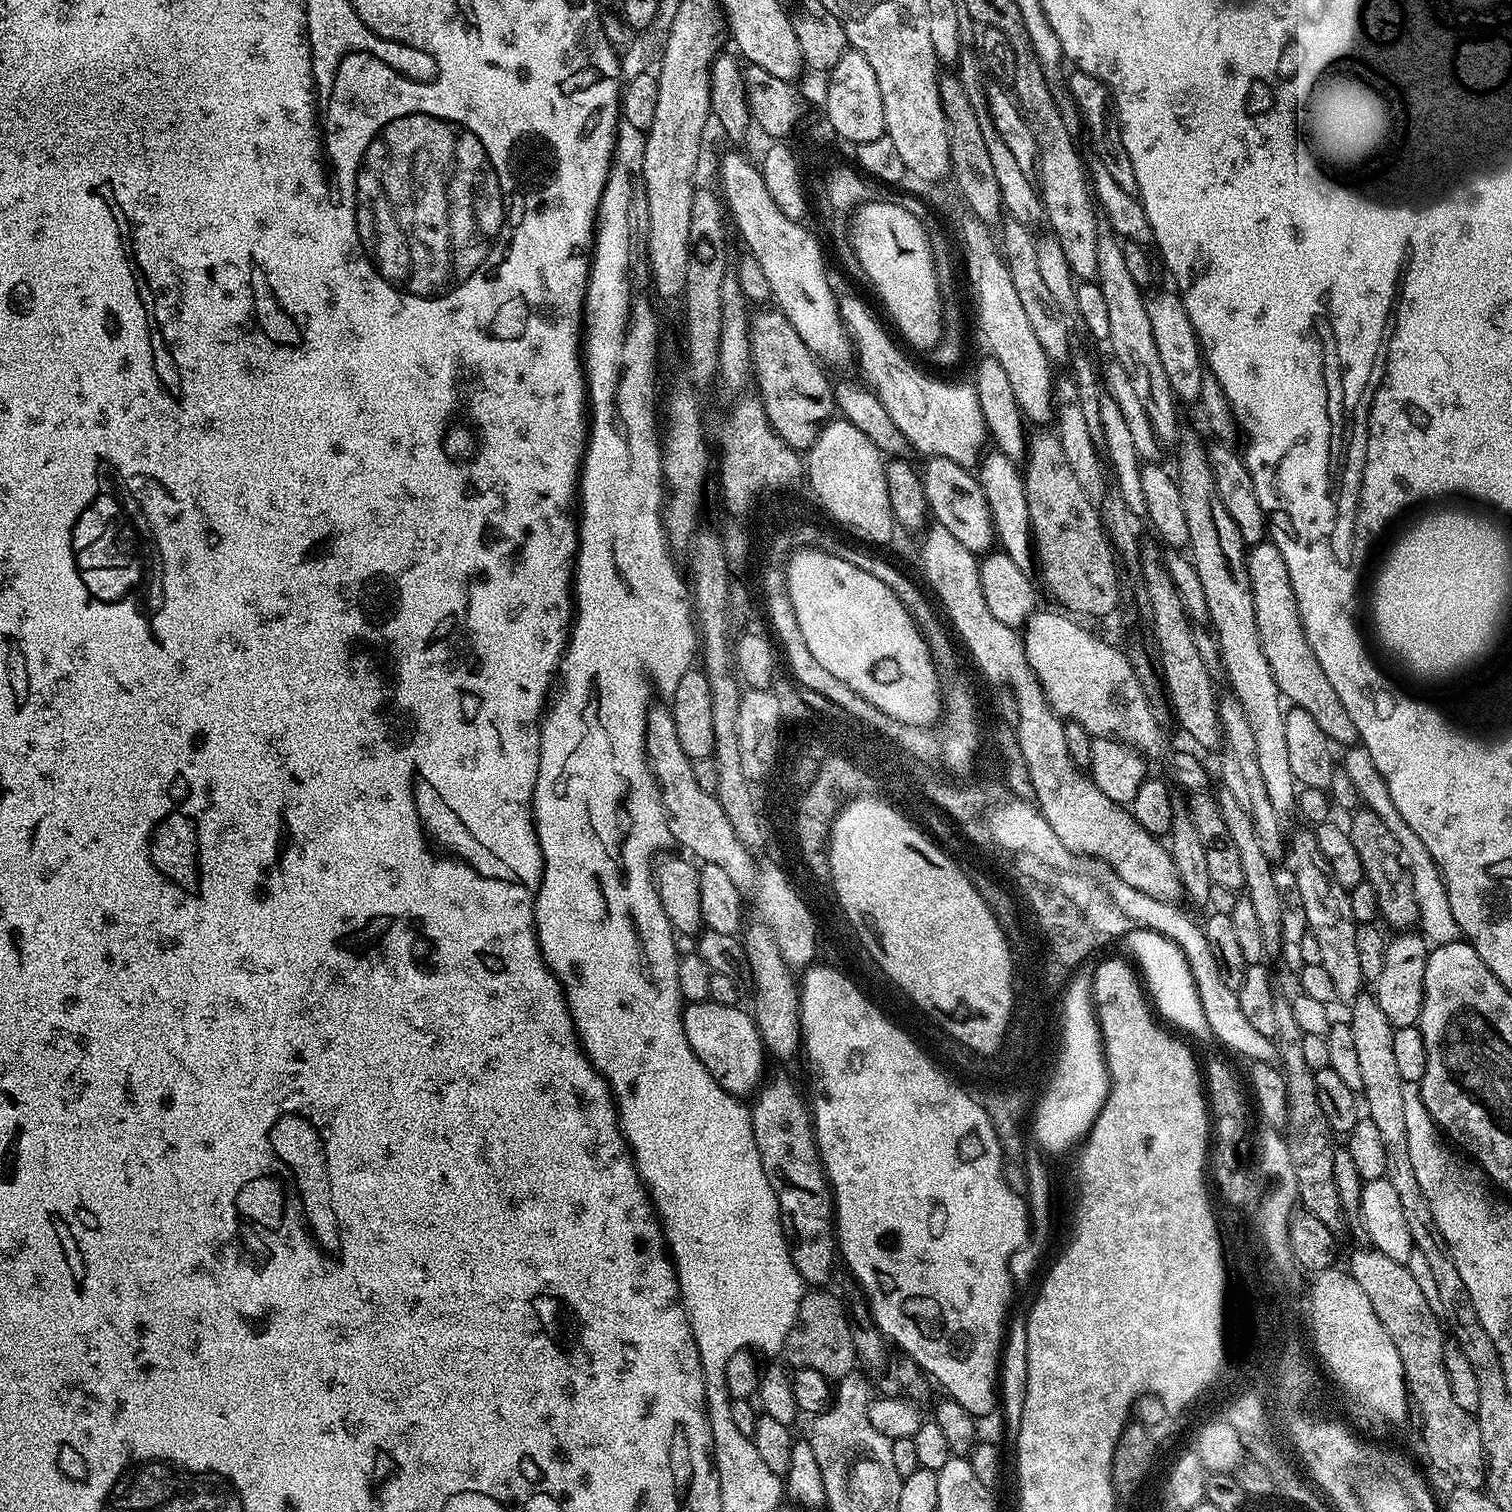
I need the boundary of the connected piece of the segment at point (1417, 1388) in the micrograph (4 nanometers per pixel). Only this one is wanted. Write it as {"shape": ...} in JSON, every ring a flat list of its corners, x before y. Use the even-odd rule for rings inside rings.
{"shape":[[1363,1247,1356,1248,1349,1254,1346,1271,1354,1278,1354,1282,1358,1282,1358,1286,1362,1286,1366,1298,1370,1298,1370,1306,1374,1306,1374,1314,1378,1314,1378,1322,1386,1326,1386,1334,1390,1334,1390,1342,1394,1342,1398,1350,1398,1358,1402,1358,1408,1398,1414,1409,1414,1416,1420,1419,1420,1436,1424,1439,1424,1452,1428,1455,1429,1462,1442,1475,1449,1476,1453,1480,1451,1482,1453,1485,1483,1489,1486,1484,1486,1461,1482,1434,1478,1430,1475,1415,1462,1410,1462,1406,1458,1406,1458,1401,1454,1399,1454,1394,1450,1394,1450,1378,1446,1374,1444,1361,1446,1332,1434,1311,1433,1301,1426,1294,1422,1294,1418,1282,1414,1282,1414,1274,1410,1274,1410,1270,1405,1265,1394,1262,1394,1258,1386,1258,1386,1254,1382,1254,1377,1248]]}

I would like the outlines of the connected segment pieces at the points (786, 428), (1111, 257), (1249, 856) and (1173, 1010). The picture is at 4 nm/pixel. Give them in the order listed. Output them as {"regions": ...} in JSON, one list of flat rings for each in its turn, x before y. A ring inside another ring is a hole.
{"regions":[[[768,310,753,311,748,322,752,372,754,380,756,376,756,388,760,391,758,399,764,406,764,413,770,426,779,434,782,442,786,442,791,448,797,450,807,450,818,438,820,429,833,419,837,411,834,386,832,382,828,382,823,372,825,369,816,353,808,349,806,342,802,342,802,338,798,338,798,330,794,330,794,326,785,318,784,313,779,310,764,311]],[[1098,235,1098,270,1096,271,1110,317,1110,334,1107,343,1112,344,1111,355,1120,363,1122,370,1126,370,1139,401,1142,402,1142,406,1146,406,1150,426,1154,426,1154,434,1161,445,1175,445,1182,432,1180,422,1176,418,1178,401,1176,395,1172,393,1170,378,1166,378,1166,370,1162,370,1158,348,1154,346,1154,334,1150,331,1148,317,1148,302,1145,293,1134,282,1134,278,1130,278,1130,270,1126,270,1126,258,1121,241,1115,235,1107,235]],[[1221,787,1215,793,1218,806,1222,810,1222,822,1226,822,1226,830,1234,842,1234,850,1238,850,1238,858,1242,861,1243,891,1250,898,1258,917,1258,927,1262,929,1262,943,1266,945,1266,957,1279,957,1282,946,1282,898,1278,898,1278,886,1274,886,1274,864,1266,858,1262,850,1262,842,1258,842,1258,834,1252,815,1248,809,1238,806,1238,798,1230,794,1230,790]],[[1135,926,1122,937,1122,944,1129,952,1127,955,1134,961,1146,985,1146,991,1155,1011,1169,1020,1175,1020,1176,1024,1182,1024,1187,1039,1195,1042,1201,1049,1213,1047,1210,1022,1206,1022,1206,1014,1202,1014,1202,998,1198,998,1194,974,1190,974,1190,966,1180,947,1161,932]]]}

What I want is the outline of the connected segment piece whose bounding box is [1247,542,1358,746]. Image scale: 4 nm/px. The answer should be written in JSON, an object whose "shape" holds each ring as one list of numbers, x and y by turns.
{"shape":[[1265,542,1251,545,1247,549,1247,554,1254,602,1254,622,1258,624,1262,654,1266,654,1270,674,1274,674,1274,682,1281,697,1289,705,1306,710,1306,714,1310,714,1310,718,1318,722,1322,734,1326,734,1333,745,1355,745,1358,737,1354,722,1350,720,1350,714,1346,714,1342,698,1334,694,1330,678,1326,678,1322,666,1318,666,1318,658,1314,658,1310,650,1310,642,1306,638,1302,618,1298,614,1298,602,1294,598,1290,570,1286,570,1286,558,1282,558,1282,550,1278,550,1278,546,1274,543]]}

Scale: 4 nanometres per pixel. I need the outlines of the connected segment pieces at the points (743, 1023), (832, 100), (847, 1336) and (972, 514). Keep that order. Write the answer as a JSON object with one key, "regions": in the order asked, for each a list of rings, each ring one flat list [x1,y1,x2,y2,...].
{"regions":[[[710,999,685,1003,682,1008,682,1026,694,1054,702,1066,710,1070,714,1082,718,1082,718,1086,722,1086,722,1090,731,1096,748,1098,765,1083,766,1049,755,1020,742,1009,740,1006,715,1004]],[[849,47,827,73,828,93,824,96,823,115,828,117,837,137,849,140,852,146,862,142,874,142,886,133,886,110,882,110,882,90,878,90,878,77,866,58,854,47]],[[828,1290,805,1291,798,1318,784,1340,782,1356,792,1363,793,1369,818,1370,818,1374,825,1376,829,1382,837,1382,844,1375,853,1372,858,1361,845,1301,824,1291]],[[929,456,923,462,922,479,931,519,946,526,946,530,950,530,950,534,954,534,954,538,966,546,966,550,977,554,987,553,993,547,994,533,990,506,982,494,979,479,958,462,950,462,950,458]]]}

